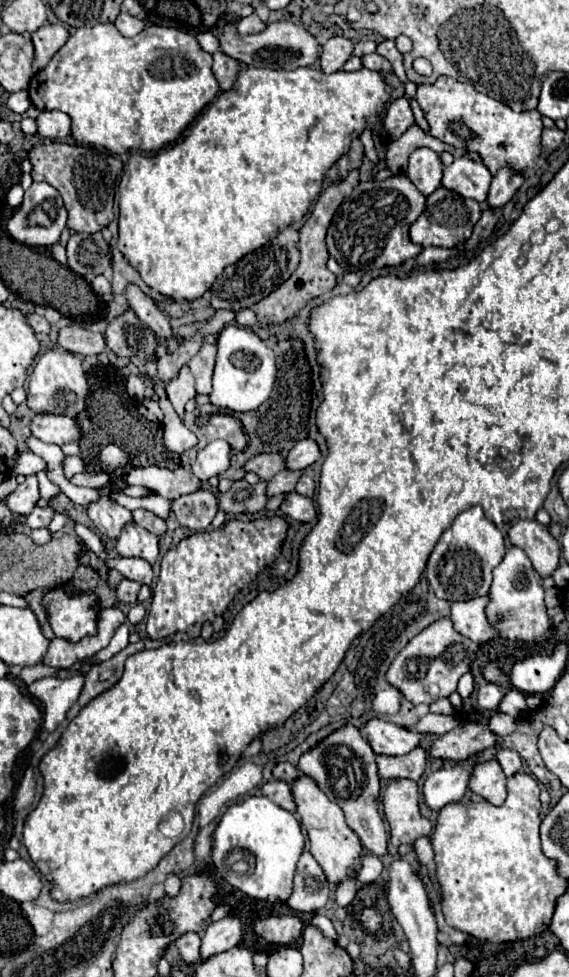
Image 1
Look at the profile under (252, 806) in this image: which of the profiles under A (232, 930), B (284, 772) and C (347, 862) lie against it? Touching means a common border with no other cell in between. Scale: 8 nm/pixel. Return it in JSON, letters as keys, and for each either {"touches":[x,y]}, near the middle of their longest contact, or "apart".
{"A":"apart","B":"apart","C":{"touches":[302,829]}}

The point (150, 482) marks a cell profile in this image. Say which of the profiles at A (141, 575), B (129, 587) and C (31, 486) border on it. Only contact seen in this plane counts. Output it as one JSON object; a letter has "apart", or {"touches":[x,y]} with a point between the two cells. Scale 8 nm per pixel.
{"A":"apart","B":"apart","C":"apart"}

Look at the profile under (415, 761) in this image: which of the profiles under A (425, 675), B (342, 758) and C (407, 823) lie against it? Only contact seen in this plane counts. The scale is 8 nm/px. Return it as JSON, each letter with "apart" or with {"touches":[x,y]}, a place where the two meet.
{"A":"apart","B":{"touches":[377,766]},"C":{"touches":[405,778]}}

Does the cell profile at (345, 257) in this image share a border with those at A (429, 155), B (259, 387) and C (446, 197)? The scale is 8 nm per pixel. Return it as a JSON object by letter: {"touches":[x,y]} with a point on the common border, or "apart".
{"A":{"touches":[414,185]},"B":"apart","C":{"touches":[413,222]}}

